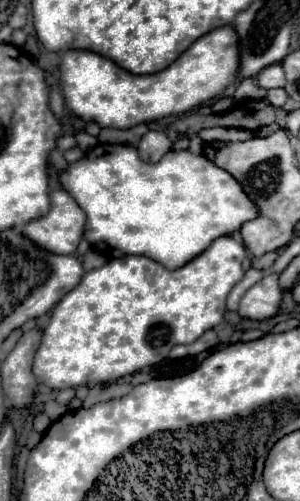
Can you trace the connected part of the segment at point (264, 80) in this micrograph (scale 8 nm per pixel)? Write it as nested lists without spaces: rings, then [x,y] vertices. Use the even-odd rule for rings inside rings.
[[[270,65],[262,75],[258,75],[258,85],[262,89],[272,89],[272,87],[284,87],[284,75],[282,75],[282,65]]]

